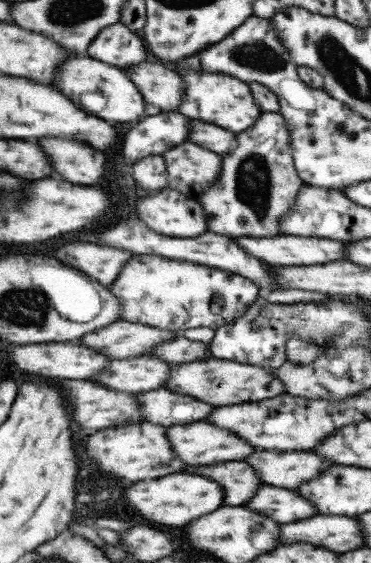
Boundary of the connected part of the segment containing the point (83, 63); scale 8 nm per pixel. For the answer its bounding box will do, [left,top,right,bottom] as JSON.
[53,54,146,127]

